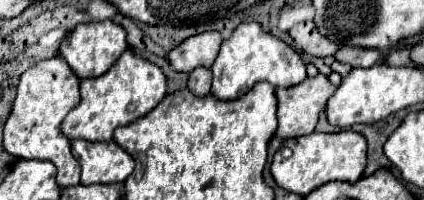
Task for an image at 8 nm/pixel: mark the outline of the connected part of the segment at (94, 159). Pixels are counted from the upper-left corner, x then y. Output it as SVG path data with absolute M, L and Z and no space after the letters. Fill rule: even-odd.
M71 140L71 152L81 164L81 184L117 184L133 172L133 158L113 140Z

